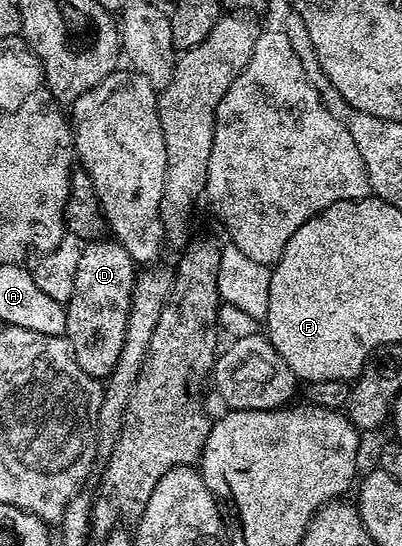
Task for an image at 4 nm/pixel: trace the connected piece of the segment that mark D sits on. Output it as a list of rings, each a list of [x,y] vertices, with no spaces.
[[[94,240],[82,245],[79,256],[79,269],[75,272],[75,292],[71,292],[71,300],[65,306],[67,316],[67,328],[65,334],[75,360],[83,372],[91,377],[104,380],[110,372],[119,364],[119,354],[123,352],[123,338],[127,332],[127,316],[131,308],[131,296],[133,286],[137,283],[139,273],[127,248],[123,248],[116,240]]]

